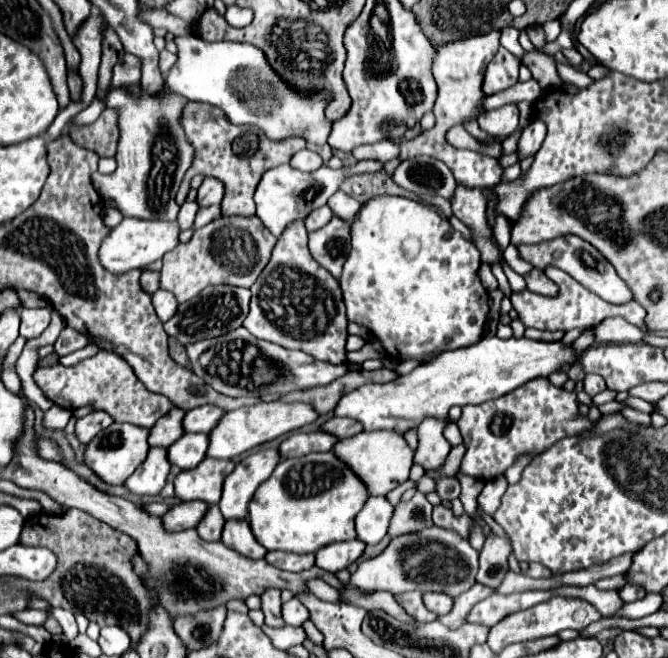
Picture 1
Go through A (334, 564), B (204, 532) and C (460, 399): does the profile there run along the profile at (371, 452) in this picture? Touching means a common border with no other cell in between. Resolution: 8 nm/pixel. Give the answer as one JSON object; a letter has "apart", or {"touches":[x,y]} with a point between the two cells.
{"A":"apart","B":"apart","C":{"touches":[384,429]}}

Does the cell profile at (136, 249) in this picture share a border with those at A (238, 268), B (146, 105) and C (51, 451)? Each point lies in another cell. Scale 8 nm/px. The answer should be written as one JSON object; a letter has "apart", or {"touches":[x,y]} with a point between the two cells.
{"A":{"touches":[169,250]},"B":{"touches":[149,220]},"C":"apart"}

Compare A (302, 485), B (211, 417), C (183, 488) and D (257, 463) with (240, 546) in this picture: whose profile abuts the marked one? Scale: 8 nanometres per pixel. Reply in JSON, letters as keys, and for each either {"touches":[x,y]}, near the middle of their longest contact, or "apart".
{"A":{"touches":[255,536]},"B":"apart","C":"apart","D":{"touches":[235,520]}}

